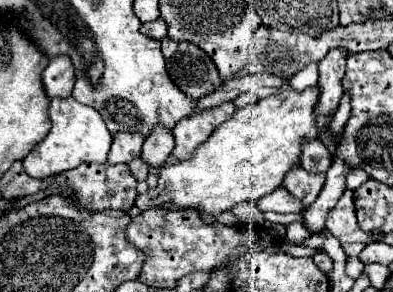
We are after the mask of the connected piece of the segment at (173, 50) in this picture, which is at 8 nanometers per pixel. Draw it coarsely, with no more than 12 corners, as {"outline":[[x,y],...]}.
{"outline":[[162,39],[174,85],[192,99],[222,81],[194,43]]}

